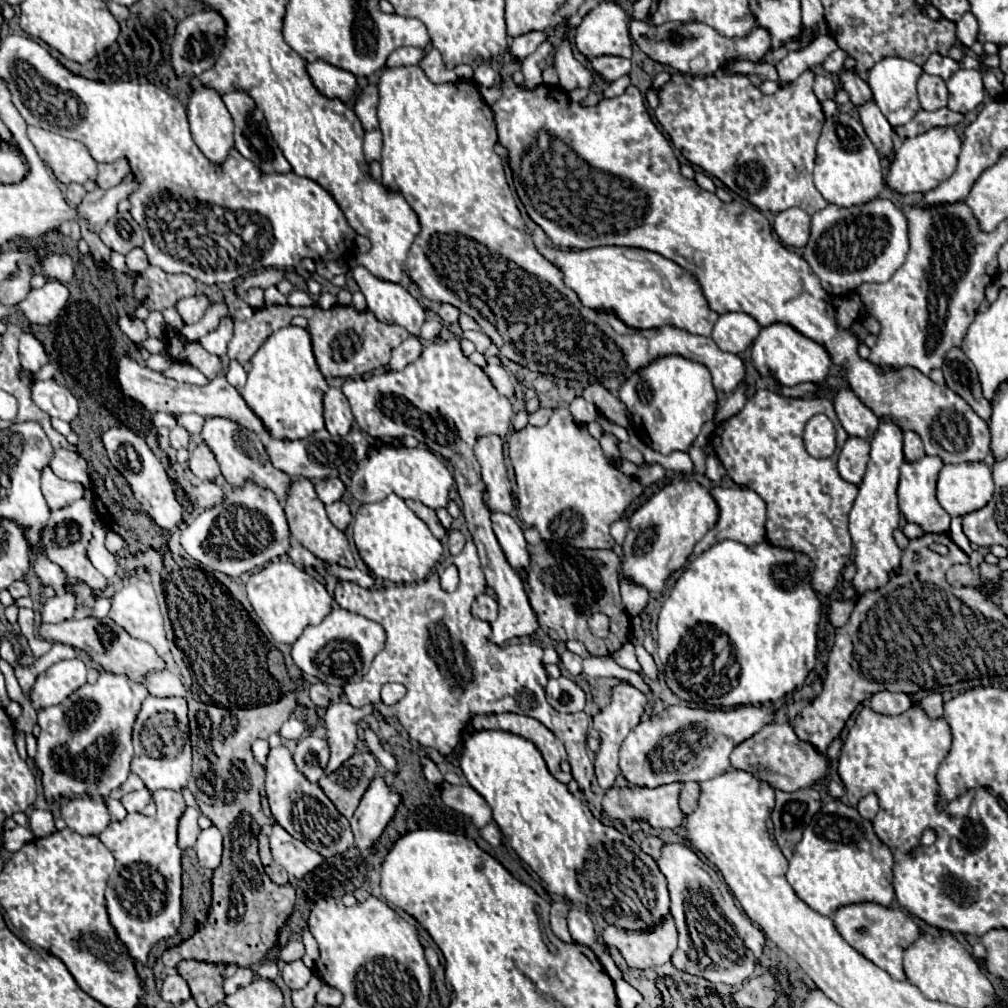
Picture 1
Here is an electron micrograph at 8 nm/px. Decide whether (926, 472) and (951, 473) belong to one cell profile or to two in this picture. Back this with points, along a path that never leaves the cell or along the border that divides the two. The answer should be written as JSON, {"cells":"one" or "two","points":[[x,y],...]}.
{"cells":"two","points":[[944,464],[944,467],[938,474],[936,498],[951,517]]}

